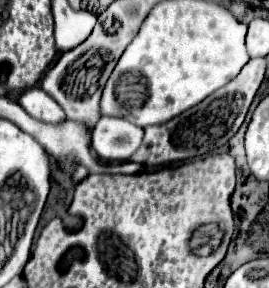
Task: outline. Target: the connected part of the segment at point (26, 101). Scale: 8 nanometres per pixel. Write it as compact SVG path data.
M28 88L20 94L18 104L36 120L42 122L60 122L62 118L66 118L66 114L62 112L62 108L40 88Z

